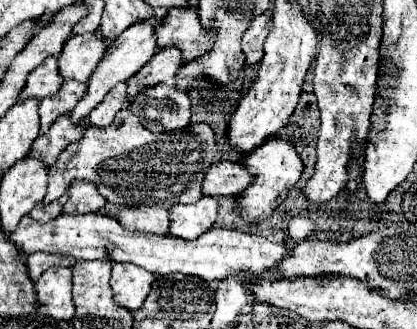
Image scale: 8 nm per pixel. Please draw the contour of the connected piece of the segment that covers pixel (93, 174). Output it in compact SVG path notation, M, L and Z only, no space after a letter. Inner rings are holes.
M119 110L111 122L111 126L107 128L95 128L89 126L85 136L79 142L69 144L61 154L59 160L55 162L53 168L49 168L49 188L45 194L43 202L53 202L57 198L61 198L71 180L89 180L97 186L99 194L111 202L111 204L119 204L119 206L161 206L161 208L171 208L175 204L187 204L187 202L197 202L203 194L195 194L195 188L201 188L201 182L205 178L205 172L219 160L217 158L217 142L215 142L215 132L209 124L199 122L199 124L189 124L187 128L179 130L179 132L161 132L161 134L153 134L149 132L145 126L141 126L139 118L131 112L131 110ZM179 186L183 190L191 188L193 194L179 194Z

